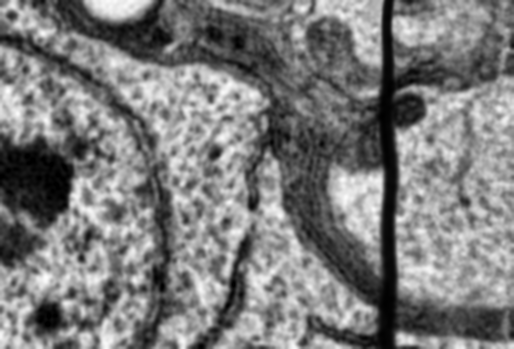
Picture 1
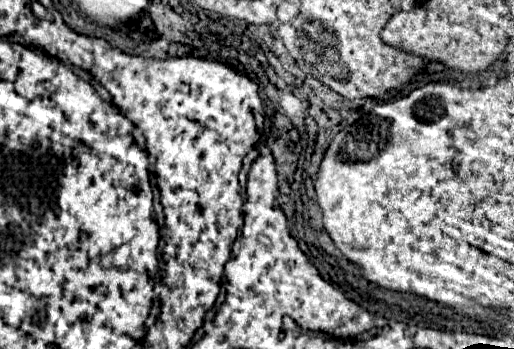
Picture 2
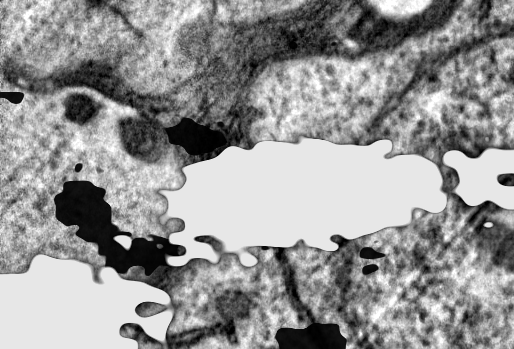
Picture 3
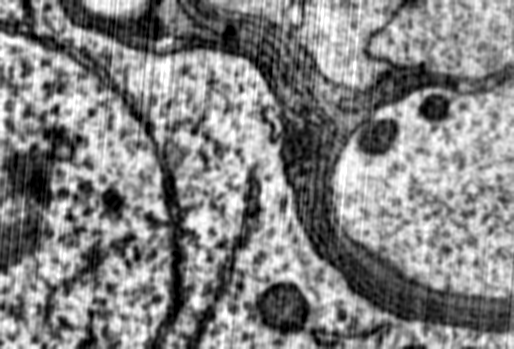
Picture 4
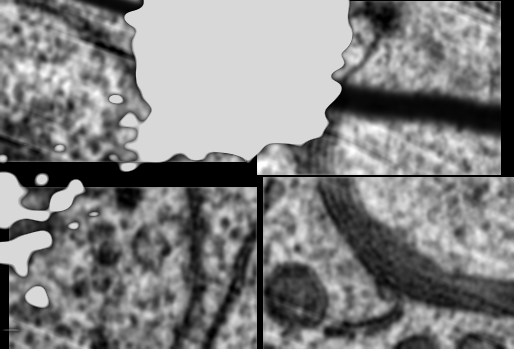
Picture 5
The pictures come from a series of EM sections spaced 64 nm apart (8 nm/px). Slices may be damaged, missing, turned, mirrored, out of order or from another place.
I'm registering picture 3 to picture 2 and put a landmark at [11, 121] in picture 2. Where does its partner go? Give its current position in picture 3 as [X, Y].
[502, 121]

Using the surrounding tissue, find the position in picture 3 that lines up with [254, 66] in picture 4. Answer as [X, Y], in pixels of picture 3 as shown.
[259, 66]

